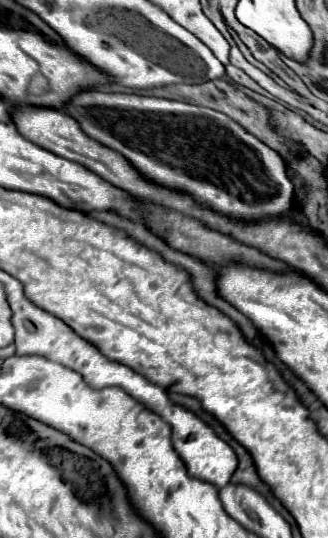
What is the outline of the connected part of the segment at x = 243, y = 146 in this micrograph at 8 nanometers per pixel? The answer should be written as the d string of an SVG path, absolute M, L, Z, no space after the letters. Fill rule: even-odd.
M81 93L75 97L67 111L81 125L81 129L93 137L95 141L119 151L123 157L131 161L139 173L147 179L189 193L203 205L209 205L213 211L241 217L241 219L259 219L267 215L293 215L301 223L307 223L305 215L293 207L293 183L287 177L287 165L277 151L267 147L263 141L247 133L239 123L231 121L225 113L215 109L159 99L159 97L143 97L143 95L127 95L127 93Z

